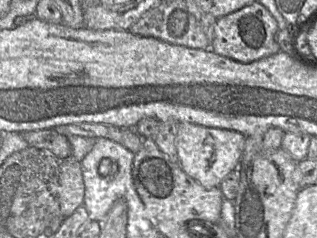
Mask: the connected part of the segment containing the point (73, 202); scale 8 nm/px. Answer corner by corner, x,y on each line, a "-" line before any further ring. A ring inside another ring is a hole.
66,159
59,166
59,204
64,218
84,202
84,181
80,162

